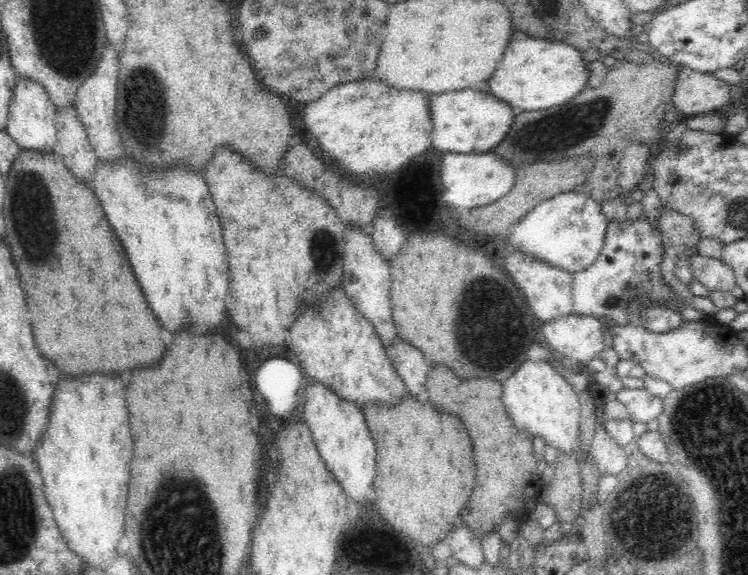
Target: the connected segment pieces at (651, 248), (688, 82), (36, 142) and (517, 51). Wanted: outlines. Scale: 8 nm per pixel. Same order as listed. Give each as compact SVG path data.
M641 215L638 221L632 223L626 220L622 223L608 224L606 238L598 259L586 270L572 274L572 314L593 316L598 319L602 316L610 316L616 327L638 323L638 325L644 325L646 329L650 329L652 332L659 333L678 328L683 321L678 313L650 304L648 299L643 299L648 303L648 310L642 320L632 320L626 312L628 304L633 299L638 298L635 292L629 294L626 286L633 288L641 286L644 291L654 297L675 301L670 287L666 284L662 285L664 279L659 273L660 260L662 260L662 242L660 242L660 231L658 231L656 221L650 223Z
M677 70L675 91L671 103L684 114L703 115L714 112L732 99L729 84L696 70Z
M18 78L10 99L6 131L21 150L44 156L53 154L57 149L56 114L57 109L48 99L43 86L27 78Z
M514 32L504 49L502 60L488 78L488 90L500 102L530 110L548 110L574 98L584 87L588 78L587 63L582 61L582 52L565 42L528 38L522 32Z

